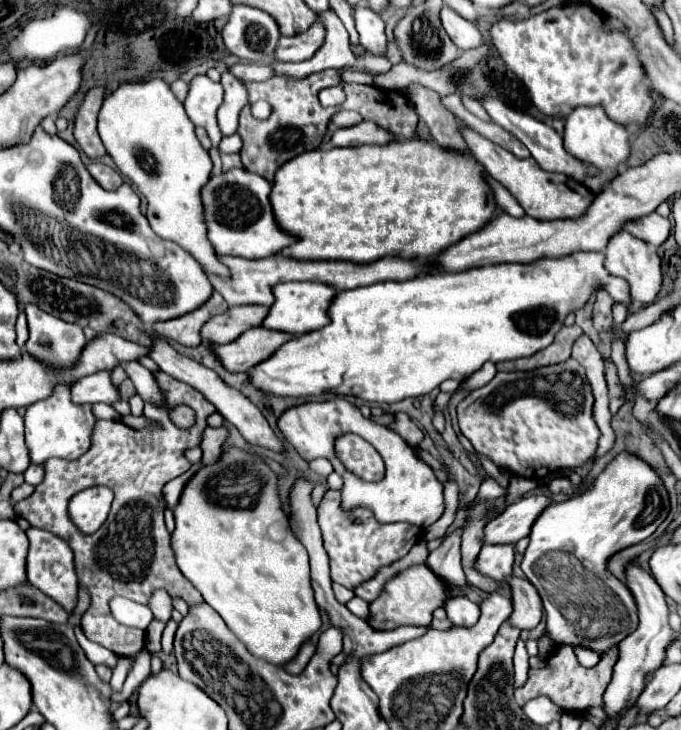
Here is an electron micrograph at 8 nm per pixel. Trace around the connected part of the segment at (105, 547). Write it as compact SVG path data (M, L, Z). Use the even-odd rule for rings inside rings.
M155 373L155 379L159 383L159 387L163 389L165 397L167 397L167 407L159 409L155 405L145 405L145 417L149 421L155 423L155 427L145 427L145 429L131 429L127 425L123 425L121 421L97 421L95 423L95 429L93 429L93 439L91 439L91 447L85 455L81 455L81 459L75 459L75 461L65 461L65 459L47 459L45 461L45 479L35 487L33 495L29 495L27 499L15 503L15 513L23 515L31 527L39 527L39 529L47 529L59 537L63 537L69 547L73 549L75 553L75 569L77 569L77 577L79 577L79 583L85 585L91 593L91 607L89 611L83 615L83 621L81 621L81 627L85 631L85 635L103 645L105 649L113 651L115 655L135 655L139 653L143 647L145 647L145 631L141 629L135 629L135 627L123 627L123 625L117 625L115 617L111 615L111 609L109 609L109 601L115 597L115 595L123 595L135 603L143 603L147 605L149 603L149 597L155 589L167 589L171 593L171 597L183 597L189 605L197 605L203 601L203 597L199 595L199 591L189 583L189 579L185 579L175 563L175 555L173 555L173 549L171 549L171 535L169 531L165 529L165 521L163 521L163 511L167 507L165 499L163 499L163 485L179 475L183 475L191 463L185 459L185 451L191 449L191 447L197 447L201 443L201 435L207 427L207 417L211 413L215 413L217 409L213 407L213 403L209 403L197 389L169 377L167 373ZM173 405L189 405L191 409L197 413L197 423L191 427L191 429L179 429L171 423L169 419L169 407ZM95 485L105 485L113 491L113 505L111 505L110 513L105 523L99 528L97 533L91 533L91 535L85 535L81 533L75 523L69 519L69 513L67 513L67 505L69 505L69 499L83 491L83 489L89 489L89 487L95 487Z

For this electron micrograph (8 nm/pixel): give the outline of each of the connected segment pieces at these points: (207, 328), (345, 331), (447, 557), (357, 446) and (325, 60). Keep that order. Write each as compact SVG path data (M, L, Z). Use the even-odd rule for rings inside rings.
M233 305L223 315L209 319L203 325L201 337L213 343L231 343L247 329L261 325L261 319L269 313L265 305Z
M579 251L567 257L539 259L533 265L503 263L497 267L459 271L457 275L441 271L405 283L377 283L373 287L339 291L329 309L331 323L281 345L277 353L251 371L251 381L265 393L285 397L335 393L377 403L397 403L407 397L421 397L439 387L445 379L465 381L479 371L485 361L499 363L529 357L549 347L555 333L563 327L565 317L583 307L599 287L605 289L615 303L629 305L629 285L625 279L611 275L603 267L603 261L603 253Z
M463 527L447 533L443 543L435 551L431 551L427 557L429 567L439 577L443 577L451 589L461 589L467 585L465 571L461 567L461 551L459 551L461 533L463 533Z
M343 435L337 439L337 455L345 467L365 481L380 481L385 474L384 462L371 445L357 435Z
M327 9L321 13L321 19L327 25L327 39L309 61L303 63L271 63L275 69L275 75L289 75L289 77L305 77L323 69L343 69L343 67L355 67L357 59L349 49L349 33L343 27L341 19L335 15L333 9Z

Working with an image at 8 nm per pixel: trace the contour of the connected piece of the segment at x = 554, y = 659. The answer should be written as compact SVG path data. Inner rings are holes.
M561 645L549 657L547 669L529 669L529 677L527 677L525 685L515 689L515 699L523 707L527 701L531 701L539 695L545 695L563 711L577 711L577 713L581 713L589 707L603 707L603 693L605 693L605 685L609 685L609 681L611 681L611 667L615 665L615 657L617 657L617 647L605 651L601 655L601 661L597 667L587 669L587 667L579 665L575 651L571 647Z

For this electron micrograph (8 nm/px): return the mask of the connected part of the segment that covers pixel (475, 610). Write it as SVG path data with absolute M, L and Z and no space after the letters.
M455 595L445 603L445 611L447 617L453 625L461 625L461 627L471 627L477 623L481 609L477 603L473 603L471 599L467 599L465 595Z

